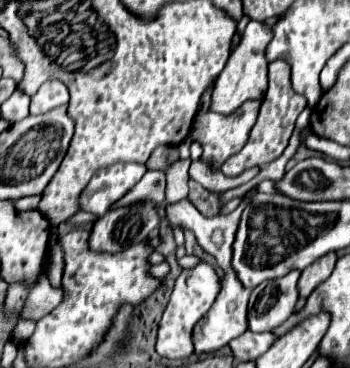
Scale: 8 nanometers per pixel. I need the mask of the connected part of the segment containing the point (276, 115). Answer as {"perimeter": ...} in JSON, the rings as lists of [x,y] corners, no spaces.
{"perimeter":[[[284,60],[270,62],[270,66],[268,66],[268,90],[266,90],[266,96],[262,100],[256,124],[250,130],[246,146],[238,154],[228,158],[228,162],[222,164],[222,168],[220,168],[222,174],[224,176],[240,176],[248,168],[264,166],[264,164],[270,164],[272,160],[276,160],[284,152],[284,148],[288,146],[288,140],[294,132],[296,118],[304,108],[306,108],[306,98],[302,94],[296,94],[290,86],[290,66]]]}

